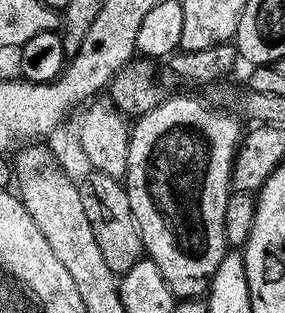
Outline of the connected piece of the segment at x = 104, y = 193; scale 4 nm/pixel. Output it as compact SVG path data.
M95 170L89 173L89 176L78 184L82 194L82 210L86 210L86 218L90 218L90 226L94 230L94 238L98 238L98 250L102 250L106 266L110 266L114 273L123 274L145 255L144 243L134 214L130 210L127 187L117 177L107 176Z

